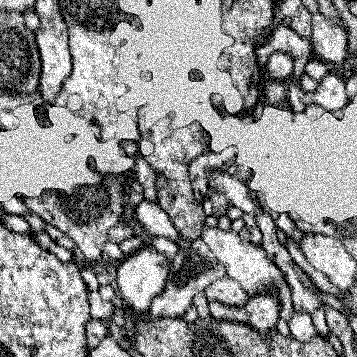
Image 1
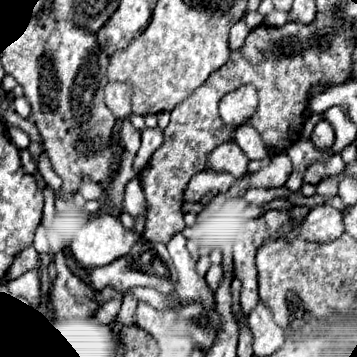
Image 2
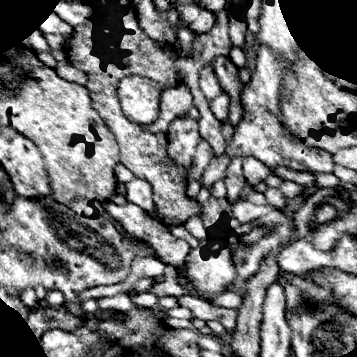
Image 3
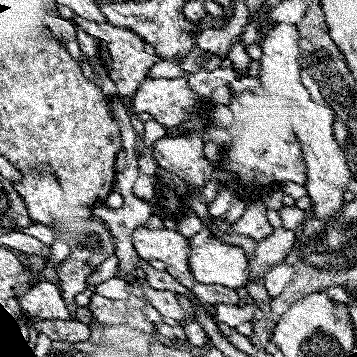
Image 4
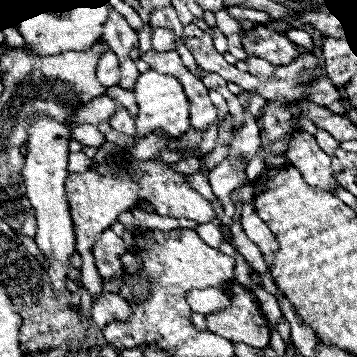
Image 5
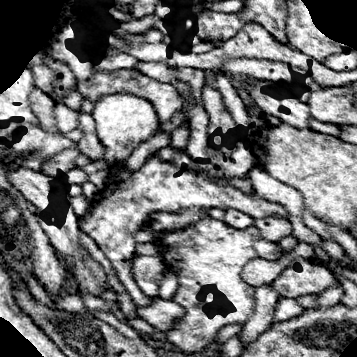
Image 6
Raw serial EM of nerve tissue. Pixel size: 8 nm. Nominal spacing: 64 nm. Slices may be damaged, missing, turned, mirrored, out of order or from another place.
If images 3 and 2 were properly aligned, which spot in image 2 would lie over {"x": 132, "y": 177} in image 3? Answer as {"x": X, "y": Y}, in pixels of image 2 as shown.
{"x": 165, "y": 125}

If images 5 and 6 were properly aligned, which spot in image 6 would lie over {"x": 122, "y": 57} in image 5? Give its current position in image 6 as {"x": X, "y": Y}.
{"x": 67, "y": 103}

